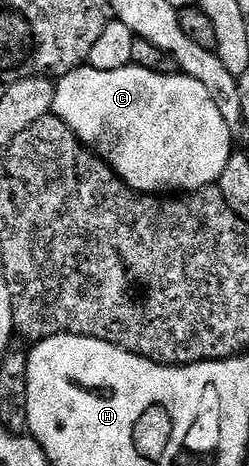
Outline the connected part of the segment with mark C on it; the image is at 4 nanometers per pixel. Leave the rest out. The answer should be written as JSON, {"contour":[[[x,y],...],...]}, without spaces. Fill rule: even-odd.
{"contour":[[[83,65],[74,71],[69,71],[68,74],[57,80],[54,88],[53,114],[63,119],[68,125],[68,129],[72,129],[72,133],[76,133],[76,137],[84,146],[90,148],[95,155],[100,156],[132,190],[139,193],[193,193],[201,191],[204,187],[217,184],[220,173],[224,173],[224,165],[228,165],[232,154],[232,148],[230,148],[232,136],[224,117],[220,117],[220,109],[216,109],[216,101],[212,101],[212,93],[208,93],[208,89],[204,89],[204,85],[200,85],[200,81],[181,73],[161,75],[133,65],[115,71],[105,71]]]}

